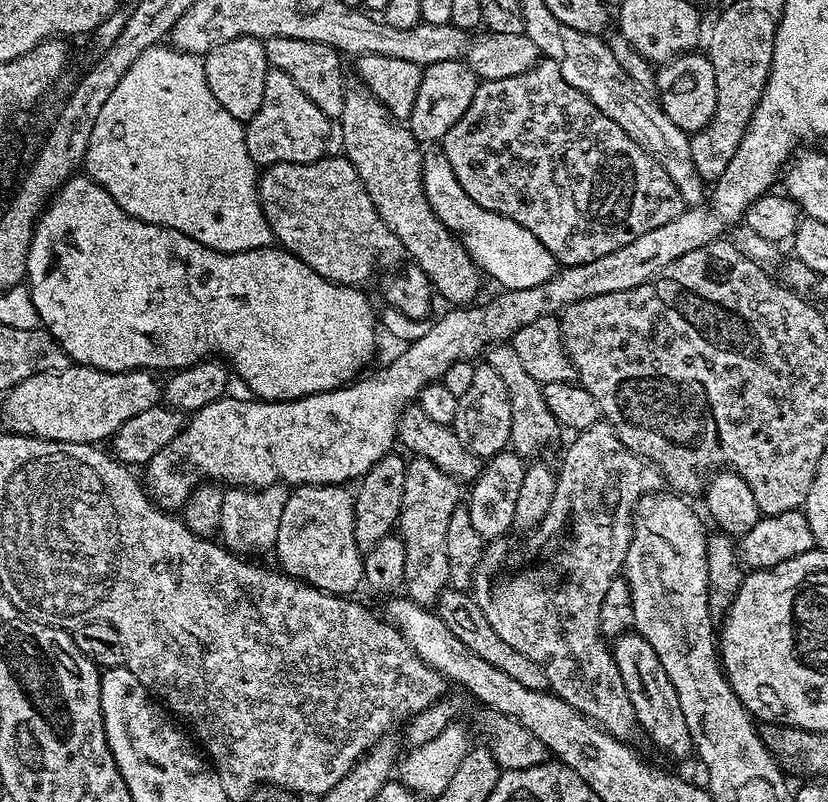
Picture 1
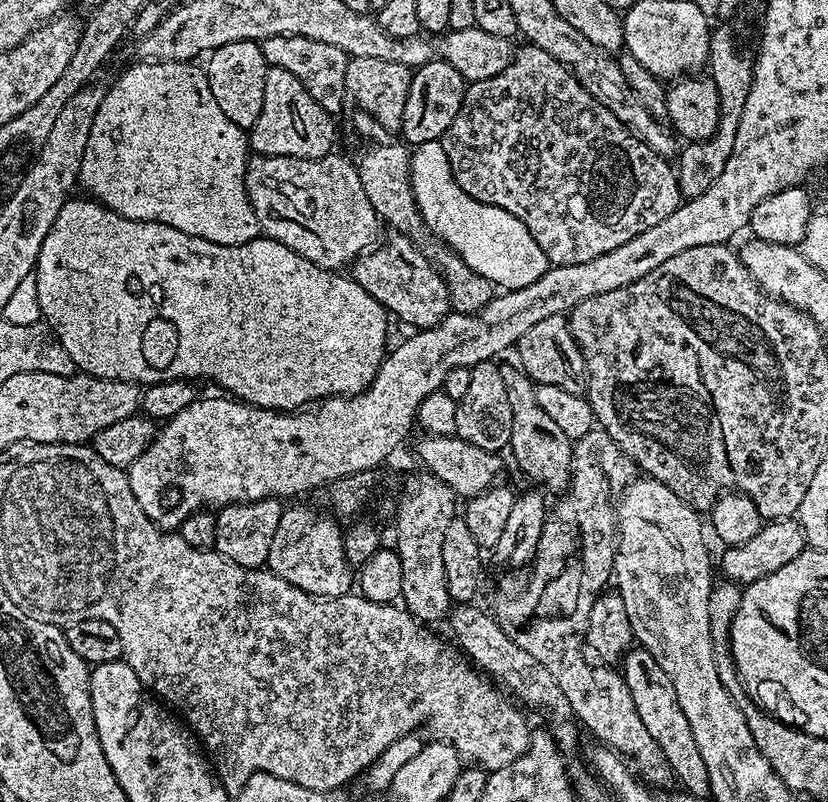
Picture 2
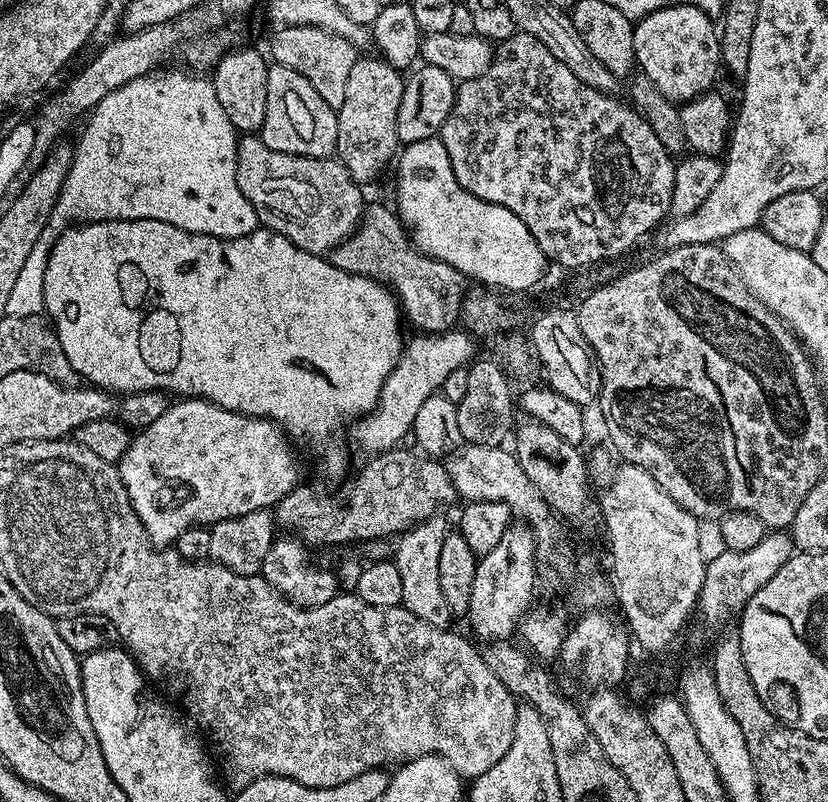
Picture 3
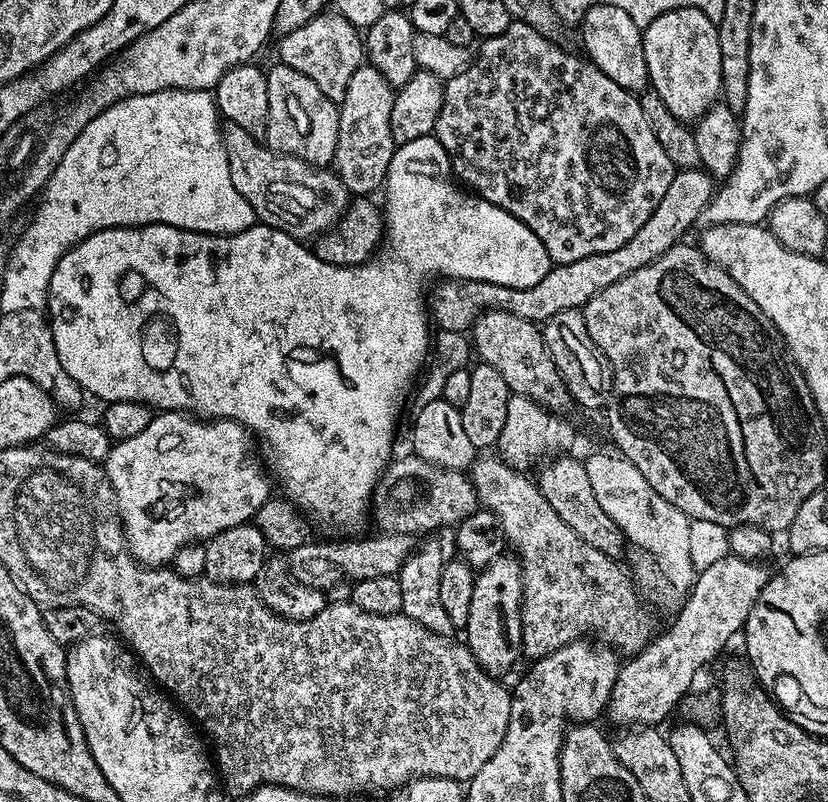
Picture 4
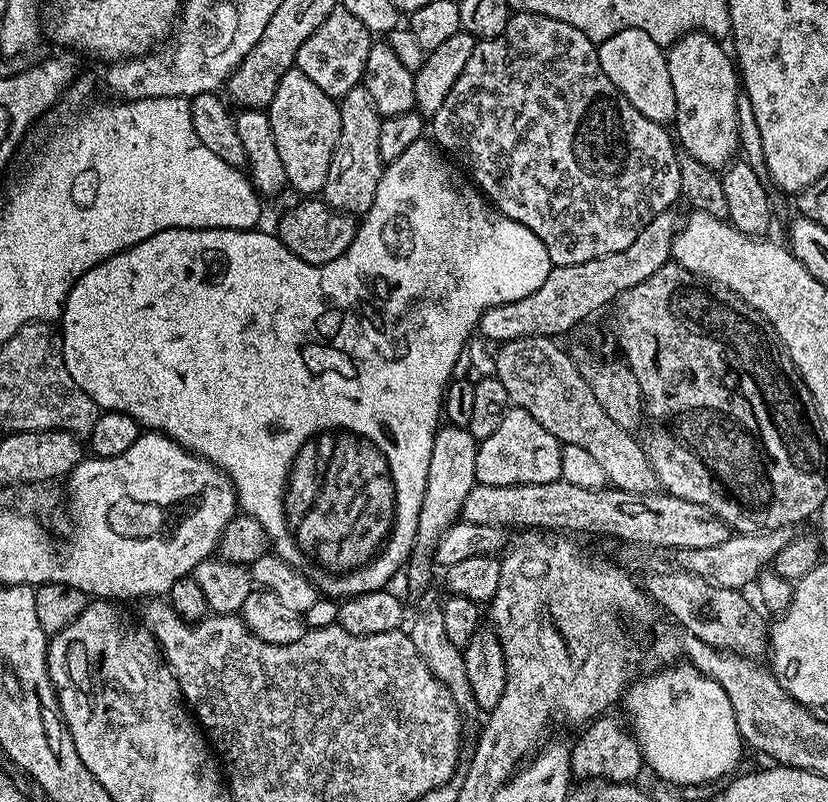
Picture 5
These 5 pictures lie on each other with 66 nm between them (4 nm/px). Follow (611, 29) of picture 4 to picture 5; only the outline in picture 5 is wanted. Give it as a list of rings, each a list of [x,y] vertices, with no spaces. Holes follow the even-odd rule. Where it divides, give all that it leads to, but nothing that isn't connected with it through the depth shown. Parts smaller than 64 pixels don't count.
[[[620,26],[613,36],[599,41],[596,53],[602,70],[617,92],[627,98],[643,116],[657,122],[672,122],[676,118],[674,86],[670,86],[670,70],[665,49],[656,45],[653,33],[639,26]]]

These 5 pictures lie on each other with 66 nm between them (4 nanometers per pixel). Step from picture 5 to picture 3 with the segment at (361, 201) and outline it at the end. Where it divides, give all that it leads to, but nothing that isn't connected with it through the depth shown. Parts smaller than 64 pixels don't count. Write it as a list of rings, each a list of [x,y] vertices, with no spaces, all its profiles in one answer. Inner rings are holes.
[[[357,58],[350,69],[350,79],[346,81],[346,102],[342,102],[336,113],[338,142],[334,156],[361,186],[367,186],[388,163],[388,167],[393,163],[397,155],[396,115],[398,102],[402,102],[404,81],[401,69],[390,66],[383,58]]]

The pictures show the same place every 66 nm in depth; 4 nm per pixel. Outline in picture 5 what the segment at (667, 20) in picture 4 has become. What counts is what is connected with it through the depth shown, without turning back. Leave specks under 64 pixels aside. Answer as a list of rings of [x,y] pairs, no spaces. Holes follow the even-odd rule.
[[[703,30],[686,32],[671,41],[666,52],[670,86],[674,86],[676,103],[674,136],[683,151],[699,163],[716,170],[719,164],[727,165],[733,157],[728,135],[733,135],[737,123],[738,68],[733,57],[724,53],[717,37]]]

